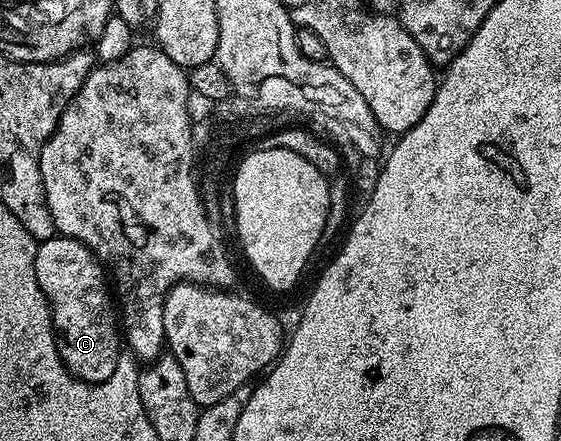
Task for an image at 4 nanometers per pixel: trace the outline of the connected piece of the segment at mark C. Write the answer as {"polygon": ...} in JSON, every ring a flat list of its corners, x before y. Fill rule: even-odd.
{"polygon":[[56,235,38,242,35,247,35,270,37,283,51,306,51,328,55,330,55,342,65,367,74,377,91,385,100,385,109,380,121,356,121,325,117,320,117,309,109,292,109,277,104,266,85,243,72,237]]}

